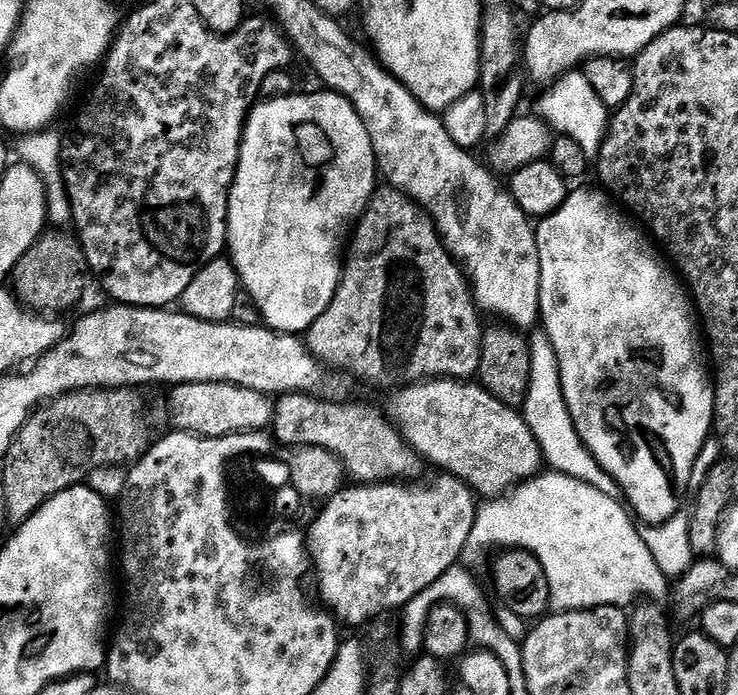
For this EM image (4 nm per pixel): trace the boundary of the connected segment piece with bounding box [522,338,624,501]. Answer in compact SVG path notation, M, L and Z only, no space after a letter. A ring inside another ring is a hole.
M547 338L533 339L529 348L531 350L530 386L527 390L527 398L522 405L522 415L540 446L543 459L553 471L584 481L588 485L594 486L595 489L601 490L602 494L606 494L607 497L621 501L624 496L623 488L593 458L592 452L585 446L584 440L577 433L576 424L573 422L569 406L565 402L560 367L552 343Z

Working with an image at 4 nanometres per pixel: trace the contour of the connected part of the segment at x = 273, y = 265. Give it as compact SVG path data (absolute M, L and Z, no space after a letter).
M331 90L319 91L312 92L309 96L280 94L273 99L264 98L252 108L248 113L248 120L244 123L236 177L232 179L232 188L228 191L228 242L226 248L230 253L230 261L236 268L243 291L248 291L252 295L252 300L256 303L261 318L264 319L261 321L272 331L281 334L307 333L308 327L330 306L340 285L342 249L345 247L346 237L353 231L354 225L360 217L368 211L372 194L378 187L376 155L372 149L370 134L366 130L362 118L357 114L356 107L347 98L338 96Z

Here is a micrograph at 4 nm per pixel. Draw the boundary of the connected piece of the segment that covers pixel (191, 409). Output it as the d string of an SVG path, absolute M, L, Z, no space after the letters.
M210 382L209 384L177 384L171 389L172 392L172 416L176 420L175 427L186 432L195 432L198 436L235 436L246 432L258 432L267 429L271 425L274 415L274 404L265 393L255 392L252 388L239 388L236 384L219 384L218 382Z

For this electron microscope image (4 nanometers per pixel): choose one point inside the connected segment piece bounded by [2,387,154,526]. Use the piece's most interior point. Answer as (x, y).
(64, 441)

